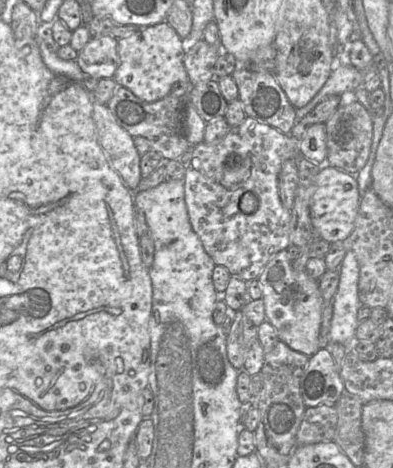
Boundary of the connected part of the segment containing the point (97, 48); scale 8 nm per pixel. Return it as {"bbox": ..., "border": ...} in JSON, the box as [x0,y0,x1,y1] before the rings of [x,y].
{"bbox":[76,36,119,79],"border":[[[111,36],[91,38],[76,59],[81,70],[97,79],[113,78],[119,66],[118,39]]]}

